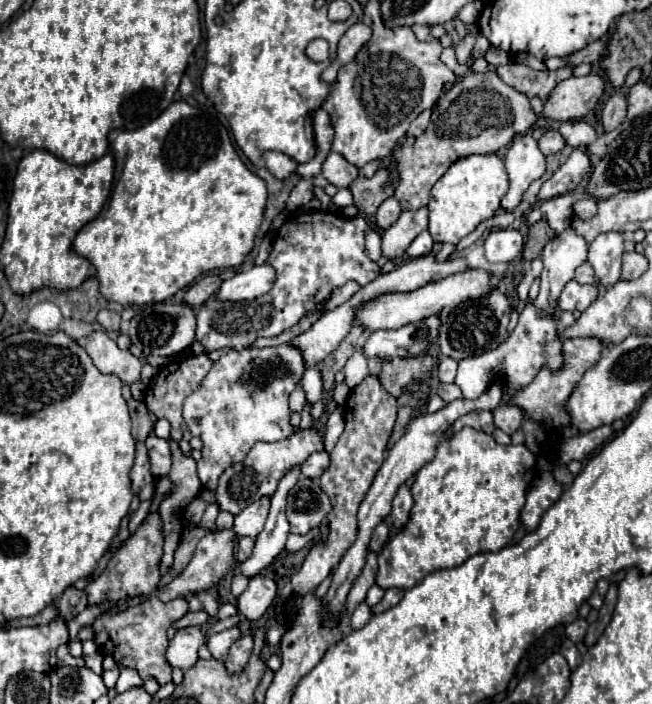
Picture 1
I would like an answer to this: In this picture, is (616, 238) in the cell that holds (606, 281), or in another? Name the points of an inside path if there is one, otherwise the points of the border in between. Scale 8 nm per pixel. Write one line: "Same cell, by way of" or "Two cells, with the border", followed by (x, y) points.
Same cell, by way of (612, 276)

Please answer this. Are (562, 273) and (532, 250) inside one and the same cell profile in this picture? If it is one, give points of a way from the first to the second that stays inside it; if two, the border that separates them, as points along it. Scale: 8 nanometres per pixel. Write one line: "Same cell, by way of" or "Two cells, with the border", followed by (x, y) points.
Two cells, with the border (541, 257), (544, 247), (546, 246), (546, 243), (548, 243), (550, 239), (554, 239), (554, 237), (557, 237), (557, 234)

